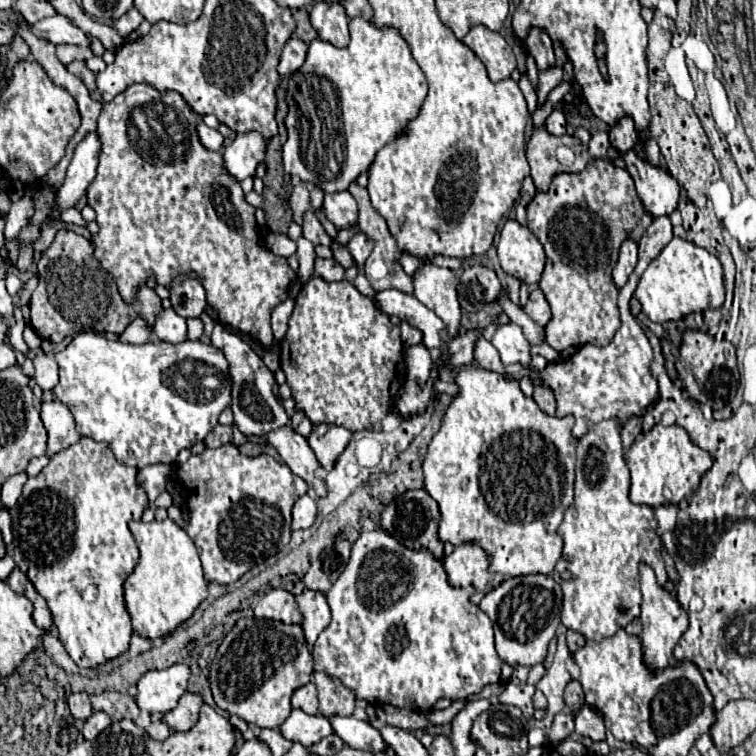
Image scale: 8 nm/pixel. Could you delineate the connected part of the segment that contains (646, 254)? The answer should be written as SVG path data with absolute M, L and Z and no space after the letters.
M668 217L654 219L654 223L644 231L644 235L642 235L642 239L638 243L640 245L638 265L634 267L626 287L620 289L620 297L618 297L622 325L616 331L614 339L606 347L594 347L594 345L586 343L570 359L558 361L554 365L548 365L542 371L534 371L534 369L528 369L528 367L522 367L522 365L504 365L498 359L498 351L494 349L494 345L490 341L486 341L484 337L480 337L476 341L474 359L482 367L492 369L496 373L510 373L516 379L522 379L524 375L528 375L532 381L540 379L544 385L548 385L556 395L556 403L558 403L556 415L558 417L562 417L562 415L574 415L576 417L576 425L572 429L576 439L580 439L594 423L602 421L602 419L618 417L620 423L624 423L632 415L644 415L646 409L658 397L658 383L650 375L652 347L648 343L646 333L642 331L642 327L638 325L638 321L630 313L630 299L632 299L632 293L636 291L636 285L638 285L638 279L640 279L642 271L662 251L662 247L666 243L670 243L670 239L672 239L672 223L670 223Z

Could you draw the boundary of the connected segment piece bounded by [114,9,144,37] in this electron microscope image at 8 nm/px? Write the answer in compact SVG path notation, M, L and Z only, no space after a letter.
M130 9L126 15L122 15L116 23L114 23L114 27L116 27L116 31L122 35L122 37L126 37L132 29L136 29L140 23L144 21L144 17L136 11L136 9Z

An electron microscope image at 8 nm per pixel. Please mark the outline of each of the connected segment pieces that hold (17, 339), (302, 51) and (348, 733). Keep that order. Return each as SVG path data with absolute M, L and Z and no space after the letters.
M24 320L17 322L14 326L9 329L8 337L11 346L17 351L21 351L23 353L27 353L29 348L26 345L23 339L23 331L26 327L26 323Z
M292 37L282 49L280 63L278 63L278 73L282 77L288 77L294 71L298 71L298 67L302 67L302 63L306 61L306 51L308 51L308 45L304 41L300 41L298 37Z
M330 717L330 723L334 727L334 733L348 743L352 749L362 749L370 753L380 753L386 751L388 745L368 721L360 721L356 717Z

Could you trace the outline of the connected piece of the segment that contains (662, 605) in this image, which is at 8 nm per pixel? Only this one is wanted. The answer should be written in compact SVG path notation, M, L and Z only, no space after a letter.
M640 563L640 587L642 587L642 597L644 597L642 613L640 613L640 619L644 625L642 635L640 635L642 647L644 647L644 659L652 671L662 671L668 667L672 651L688 627L688 615L686 611L682 611L682 605L678 603L678 599L670 591L666 591L666 587L658 585L652 567L646 563Z

